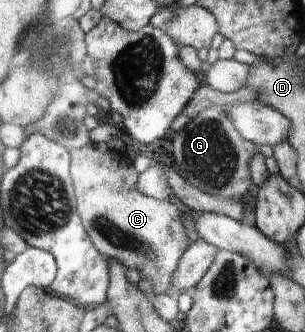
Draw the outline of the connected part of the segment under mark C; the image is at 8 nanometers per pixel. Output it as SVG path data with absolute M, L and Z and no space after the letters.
M92 143L70 152L76 208L97 251L108 260L121 262L128 270L137 270L142 278L151 279L155 294L165 294L171 288L183 252L189 248L181 208L167 199L159 201L138 192L139 175L125 153L112 148L101 152Z

